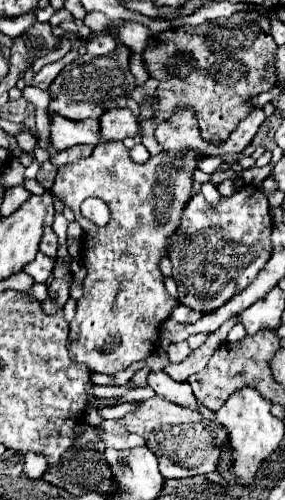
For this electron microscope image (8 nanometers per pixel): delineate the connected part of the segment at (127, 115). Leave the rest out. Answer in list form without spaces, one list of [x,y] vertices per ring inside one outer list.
[[[111,108],[103,114],[103,118],[101,118],[101,142],[123,140],[127,136],[135,138],[137,134],[139,134],[139,122],[137,122],[137,118],[133,116],[133,112],[129,108]]]

